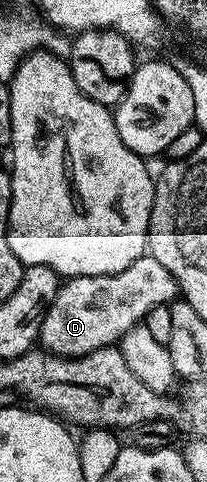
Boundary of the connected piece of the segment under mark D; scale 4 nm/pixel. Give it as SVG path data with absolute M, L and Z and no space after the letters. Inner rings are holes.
M145 254L129 268L106 276L67 279L47 308L40 325L39 345L64 358L77 358L92 351L107 349L124 337L126 331L141 323L152 306L174 302L179 286L170 272L153 256Z

